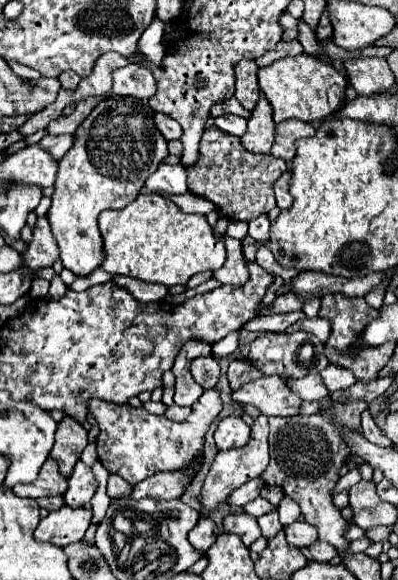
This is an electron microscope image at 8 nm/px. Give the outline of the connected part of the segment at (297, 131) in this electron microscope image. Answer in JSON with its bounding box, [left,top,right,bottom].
[270,120,314,162]

